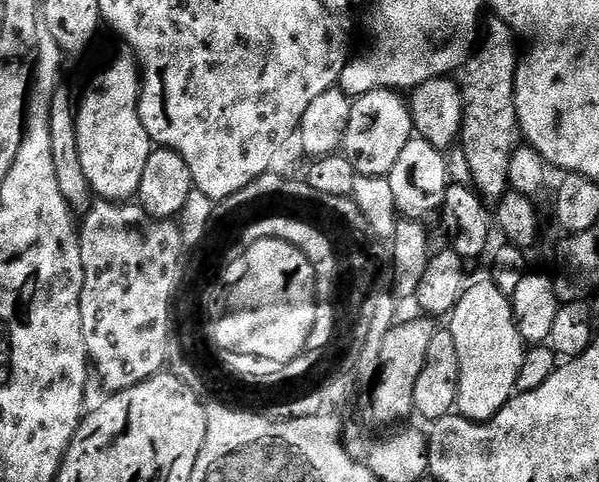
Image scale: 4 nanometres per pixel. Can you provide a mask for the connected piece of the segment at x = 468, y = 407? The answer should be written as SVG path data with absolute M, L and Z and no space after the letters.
M490 281L471 284L448 321L461 365L457 412L470 421L490 421L515 396L528 348L518 330L511 298L507 290Z

